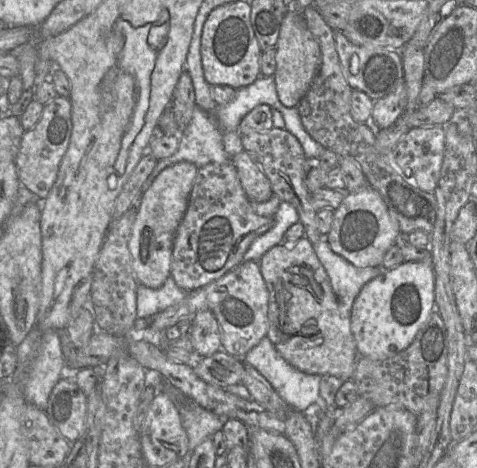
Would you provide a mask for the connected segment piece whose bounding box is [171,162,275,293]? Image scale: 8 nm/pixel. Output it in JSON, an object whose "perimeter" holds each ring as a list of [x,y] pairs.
{"perimeter":[[[232,162],[209,163],[199,168],[189,196],[187,210],[175,234],[171,276],[176,284],[187,293],[200,289],[241,265],[250,245],[270,230],[274,222],[274,217],[259,216],[253,211],[251,201],[241,185]]]}

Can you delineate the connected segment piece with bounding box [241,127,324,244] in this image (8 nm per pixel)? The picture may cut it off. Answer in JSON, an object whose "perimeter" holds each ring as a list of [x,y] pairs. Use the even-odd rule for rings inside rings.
{"perimeter":[[[273,127],[264,132],[241,133],[241,142],[244,151],[248,152],[254,157],[257,164],[269,179],[273,195],[277,195],[281,201],[286,201],[296,208],[300,217],[300,222],[303,224],[305,229],[305,237],[308,238],[312,244],[317,243],[324,238],[318,229],[316,218],[317,211],[314,210],[310,203],[311,193],[307,190],[303,183],[303,165],[307,158],[298,139],[285,128],[280,129]]]}

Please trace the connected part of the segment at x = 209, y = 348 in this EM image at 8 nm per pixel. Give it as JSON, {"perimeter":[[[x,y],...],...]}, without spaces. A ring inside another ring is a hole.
{"perimeter":[[[203,309],[196,313],[191,336],[194,350],[203,357],[222,350],[220,326],[211,310]]]}

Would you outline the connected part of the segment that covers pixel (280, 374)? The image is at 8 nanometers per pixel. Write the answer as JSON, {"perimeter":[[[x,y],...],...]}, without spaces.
{"perimeter":[[[265,336],[243,358],[244,362],[254,367],[271,384],[277,394],[291,407],[312,417],[311,412],[319,412],[322,408],[319,395],[321,376],[307,374],[291,366],[275,349],[270,339]]]}

